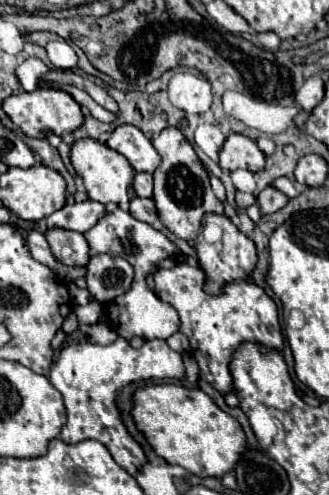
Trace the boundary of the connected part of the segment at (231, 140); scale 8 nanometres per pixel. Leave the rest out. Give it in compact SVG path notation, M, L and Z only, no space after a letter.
M230 134L220 150L220 168L234 172L238 168L260 172L264 168L266 154L256 146L254 140L242 134Z

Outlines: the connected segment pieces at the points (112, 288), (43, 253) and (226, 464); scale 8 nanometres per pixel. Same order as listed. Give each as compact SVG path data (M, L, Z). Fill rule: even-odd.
M98 254L92 256L86 266L86 288L94 300L100 300L100 304L124 294L130 288L132 278L132 266L120 256Z
M32 230L30 234L28 234L28 250L30 250L30 256L34 258L34 260L38 260L40 264L44 264L44 266L50 266L50 246L48 246L48 242L46 242L46 236L42 234L42 232L38 232L38 230Z
M148 384L136 388L132 394L130 416L158 456L200 478L230 472L246 448L242 426L222 412L200 388L182 384Z

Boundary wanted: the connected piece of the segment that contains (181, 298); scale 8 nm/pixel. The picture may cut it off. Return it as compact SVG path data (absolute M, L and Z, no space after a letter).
M178 264L170 270L158 268L154 274L154 292L160 300L172 304L178 310L180 332L190 340L190 348L200 366L202 380L226 396L233 390L233 380L228 370L232 352L246 340L282 350L280 318L274 300L252 280L236 280L224 284L220 294L208 294L204 290L206 280L208 278L202 268L192 268L188 264Z

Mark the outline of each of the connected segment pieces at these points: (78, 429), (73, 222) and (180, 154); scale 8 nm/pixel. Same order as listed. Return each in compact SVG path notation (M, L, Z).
M118 338L108 346L90 344L88 340L74 346L64 346L56 356L48 376L52 386L64 396L68 410L68 422L62 428L62 440L68 444L98 440L108 448L112 458L134 476L136 470L146 462L146 454L142 446L126 432L114 400L118 386L144 378L184 378L182 356L170 350L166 340L148 340L138 350L132 348L124 338Z
M86 200L80 204L66 204L62 210L56 210L50 214L44 222L46 228L64 228L74 232L88 232L102 216L106 214L106 208L100 202Z
M168 126L156 136L156 140L152 140L152 144L162 156L162 162L154 172L154 202L158 208L158 216L170 232L174 232L178 238L192 242L198 236L202 216L208 212L222 214L224 204L212 192L206 170L202 168L190 142L184 138L184 134L178 128Z

